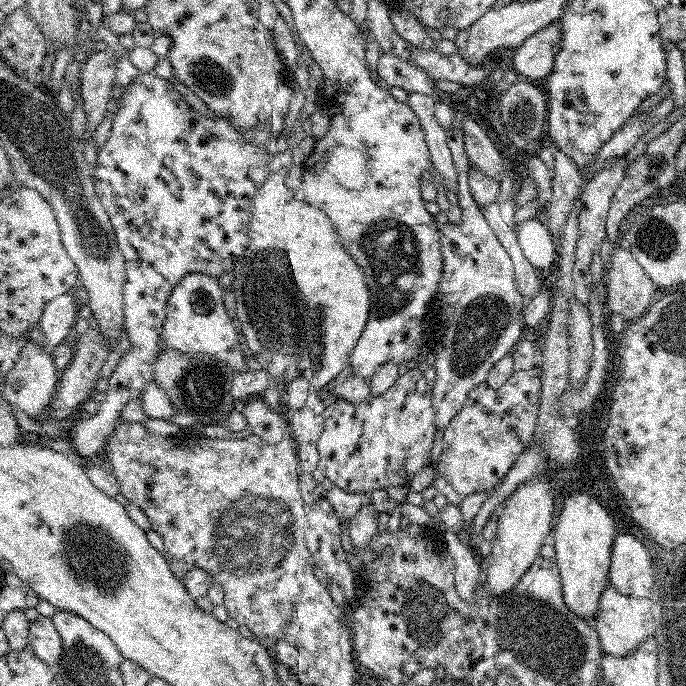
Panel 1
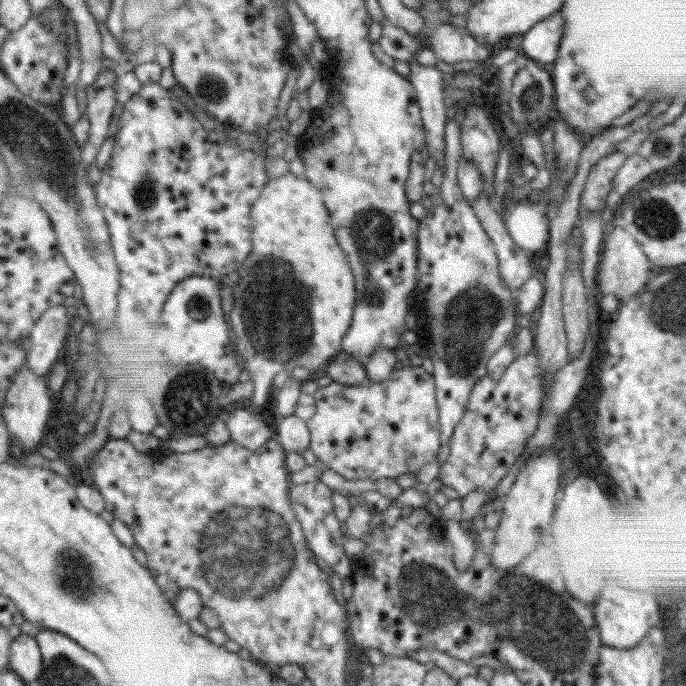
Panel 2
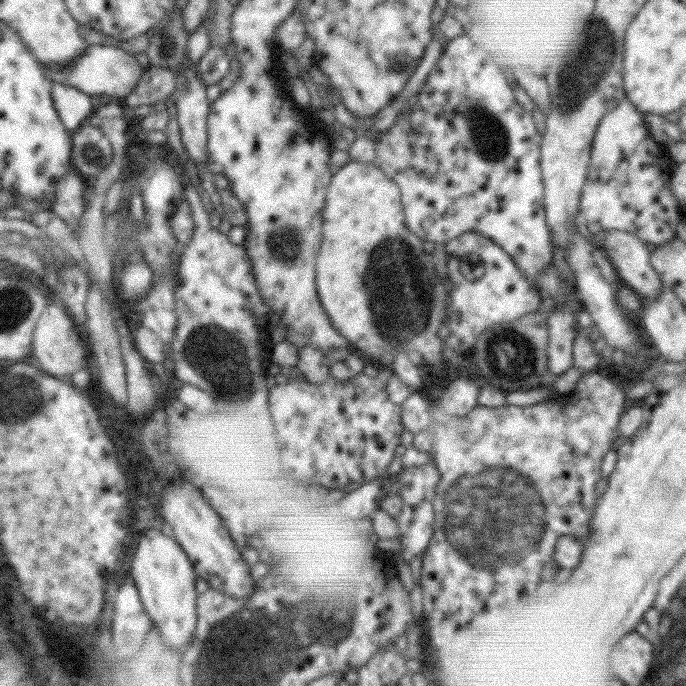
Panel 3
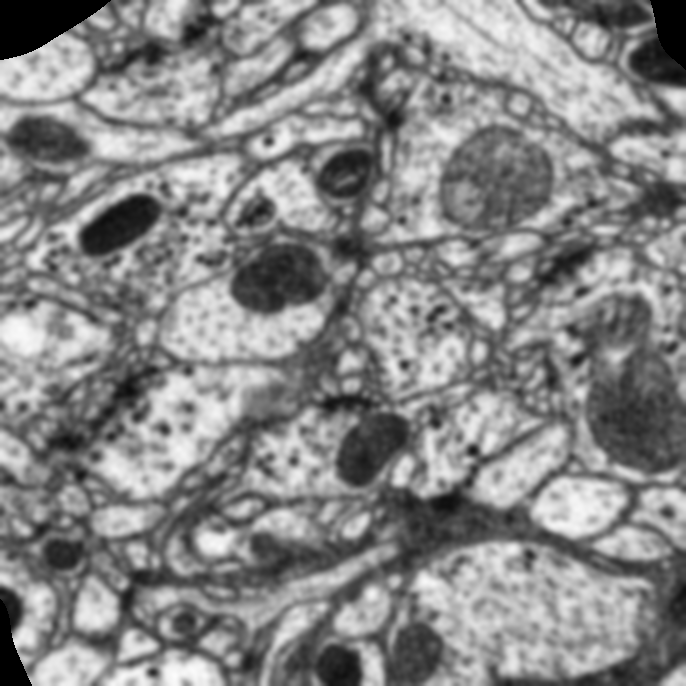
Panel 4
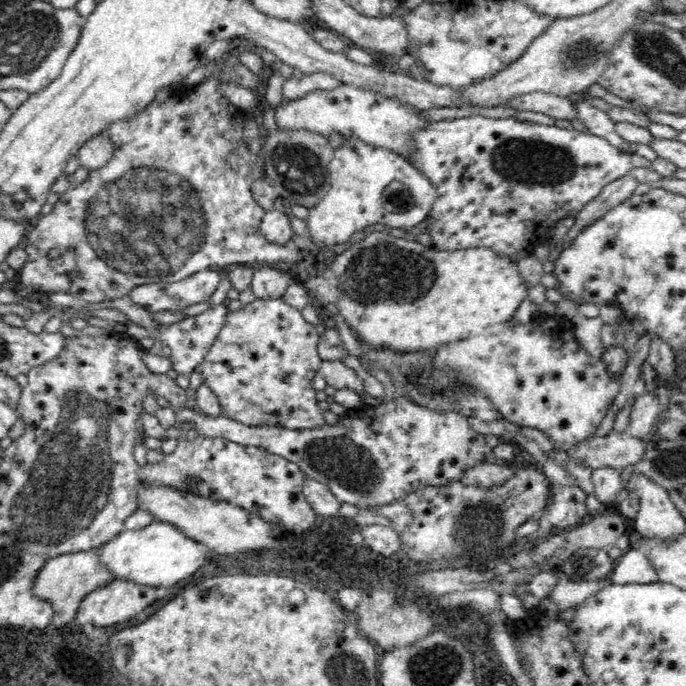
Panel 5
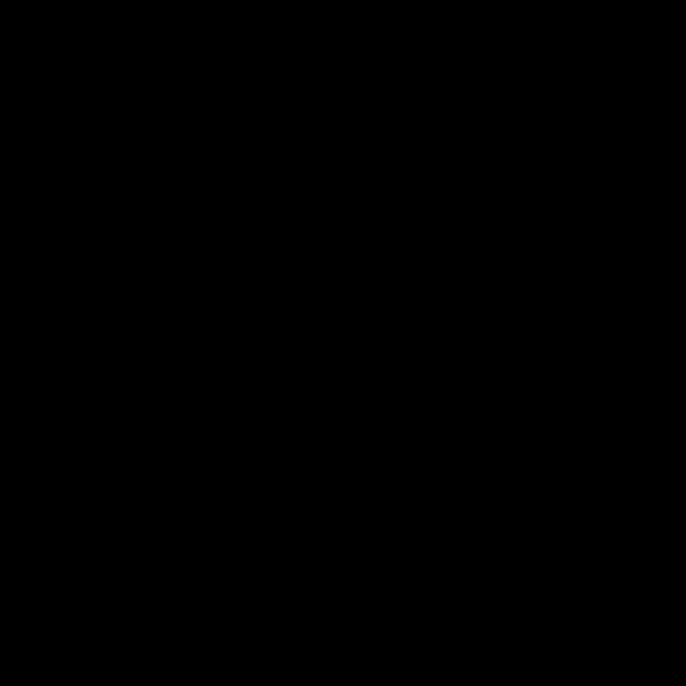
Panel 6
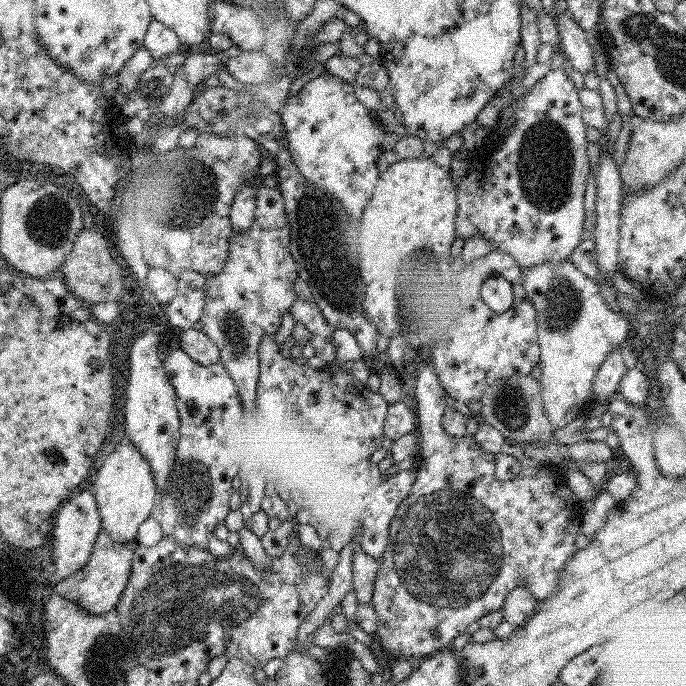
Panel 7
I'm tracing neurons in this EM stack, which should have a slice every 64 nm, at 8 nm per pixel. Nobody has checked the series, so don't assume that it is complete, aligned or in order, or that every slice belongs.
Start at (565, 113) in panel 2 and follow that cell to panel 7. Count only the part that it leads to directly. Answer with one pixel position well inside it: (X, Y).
(91, 13)

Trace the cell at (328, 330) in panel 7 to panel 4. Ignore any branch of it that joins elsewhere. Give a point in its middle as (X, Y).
(353, 358)

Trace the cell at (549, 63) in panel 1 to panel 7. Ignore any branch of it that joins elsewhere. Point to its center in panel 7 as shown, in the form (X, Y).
(161, 42)

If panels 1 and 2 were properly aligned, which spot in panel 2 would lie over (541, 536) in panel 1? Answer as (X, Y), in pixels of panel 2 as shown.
(545, 526)

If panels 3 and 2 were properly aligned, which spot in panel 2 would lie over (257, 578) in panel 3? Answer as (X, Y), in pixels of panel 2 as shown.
(489, 545)

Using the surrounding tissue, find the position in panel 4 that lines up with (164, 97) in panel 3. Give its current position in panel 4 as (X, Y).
(116, 554)

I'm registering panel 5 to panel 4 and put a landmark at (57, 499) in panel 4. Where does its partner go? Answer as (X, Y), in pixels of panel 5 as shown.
(657, 414)

